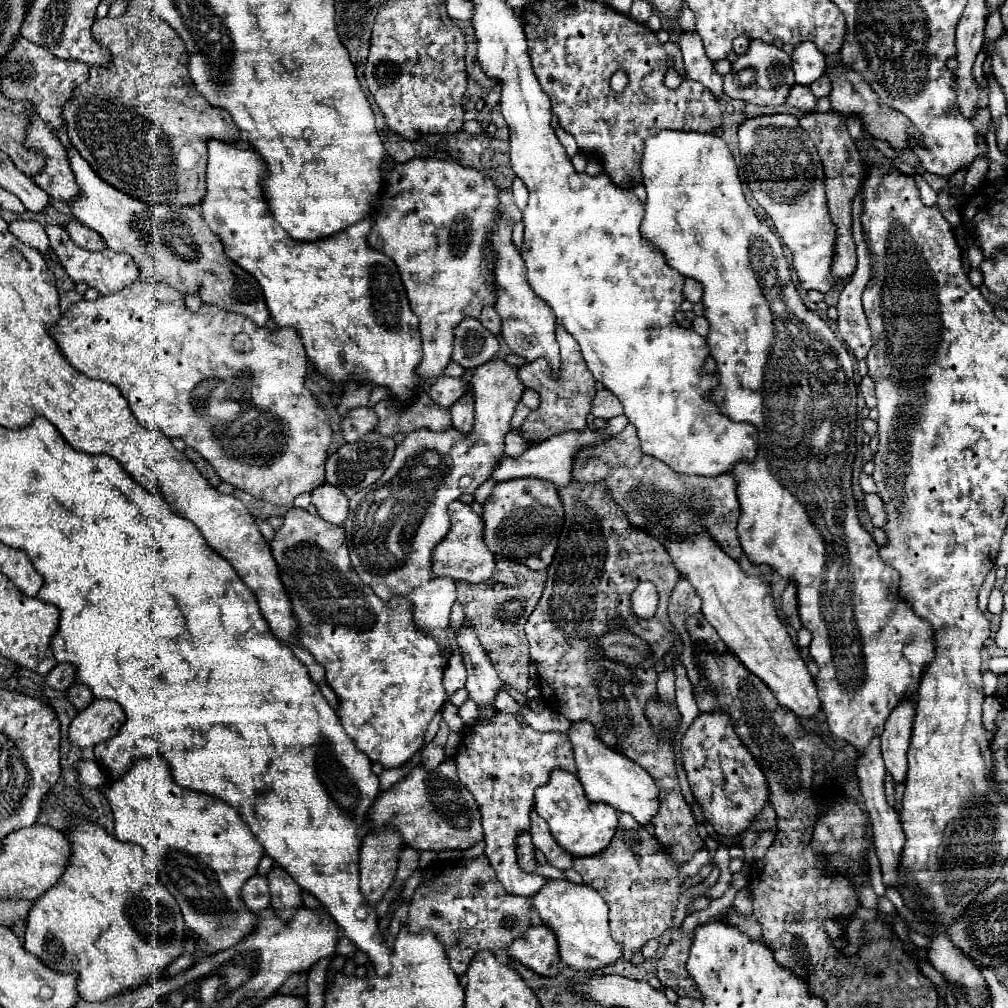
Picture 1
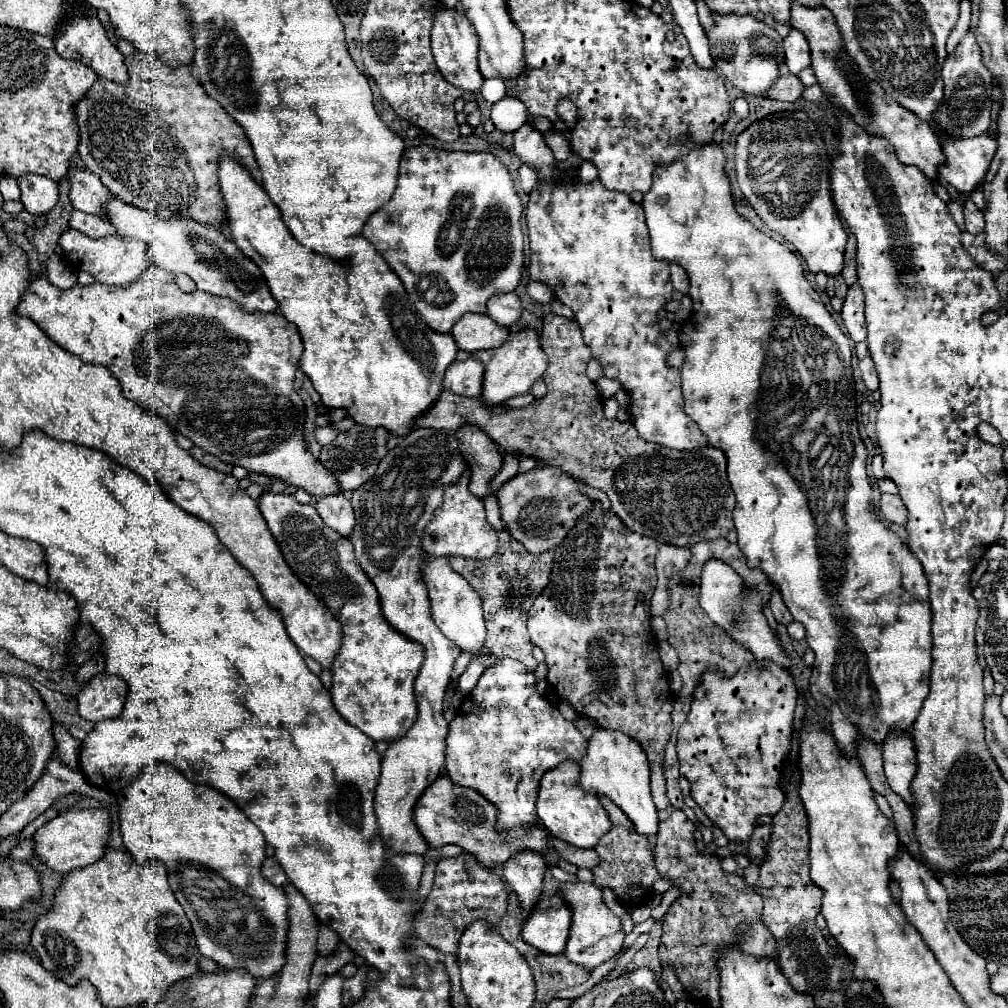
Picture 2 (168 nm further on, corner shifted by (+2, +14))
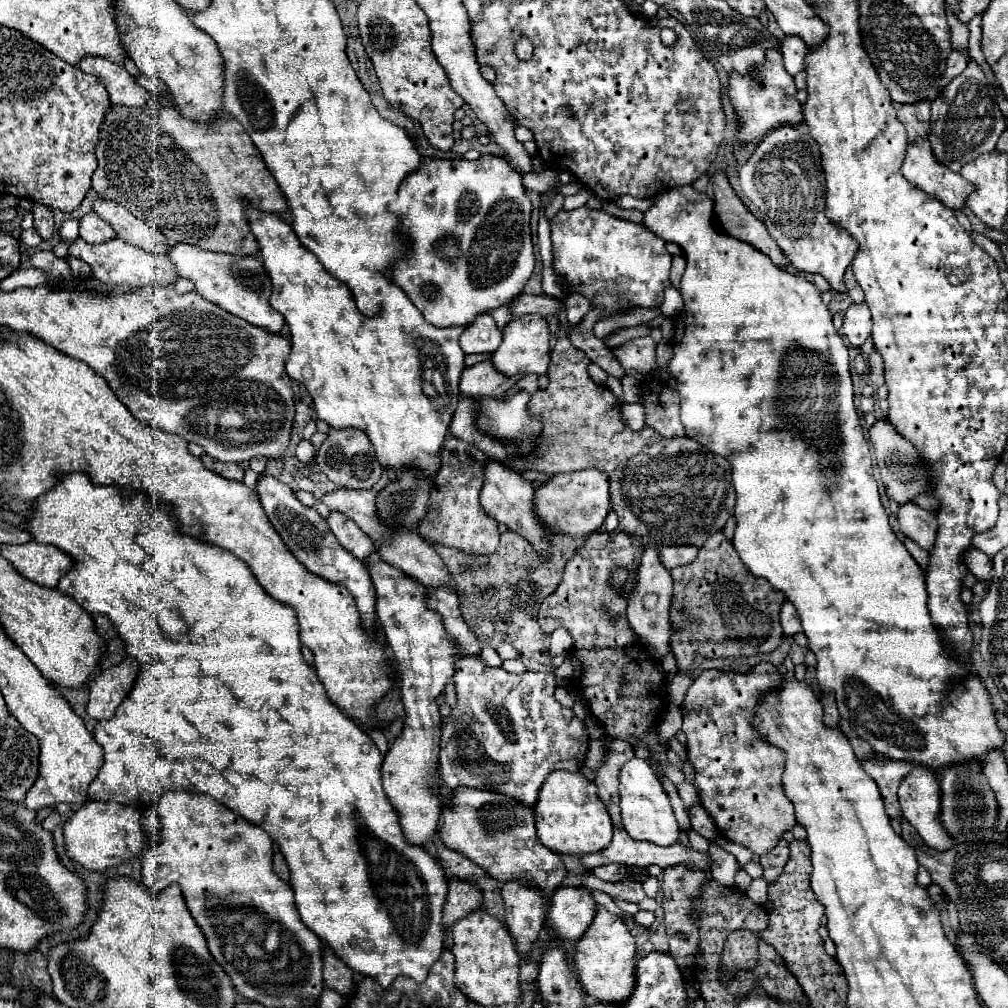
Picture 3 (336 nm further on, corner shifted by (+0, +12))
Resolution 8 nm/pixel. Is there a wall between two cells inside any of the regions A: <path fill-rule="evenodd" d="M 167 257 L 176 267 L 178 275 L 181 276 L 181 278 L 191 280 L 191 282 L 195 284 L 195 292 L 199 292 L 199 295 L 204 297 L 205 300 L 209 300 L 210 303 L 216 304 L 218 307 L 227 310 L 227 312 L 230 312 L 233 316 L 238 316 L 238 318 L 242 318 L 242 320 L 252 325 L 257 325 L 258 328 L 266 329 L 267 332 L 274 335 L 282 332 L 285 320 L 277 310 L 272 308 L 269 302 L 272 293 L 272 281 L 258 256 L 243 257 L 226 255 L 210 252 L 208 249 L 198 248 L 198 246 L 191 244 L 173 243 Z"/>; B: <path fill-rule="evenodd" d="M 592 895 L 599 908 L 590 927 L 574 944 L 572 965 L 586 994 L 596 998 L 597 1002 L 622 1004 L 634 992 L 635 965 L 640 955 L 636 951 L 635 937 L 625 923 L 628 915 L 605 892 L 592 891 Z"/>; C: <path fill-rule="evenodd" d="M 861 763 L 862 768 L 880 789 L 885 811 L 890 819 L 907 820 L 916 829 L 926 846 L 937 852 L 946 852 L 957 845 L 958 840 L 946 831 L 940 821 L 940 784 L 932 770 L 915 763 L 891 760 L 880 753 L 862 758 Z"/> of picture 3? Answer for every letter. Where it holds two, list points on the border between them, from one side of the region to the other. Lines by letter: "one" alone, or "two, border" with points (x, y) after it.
A: one
B: two, border (599, 906), (603, 905), (611, 913), (615, 913), (624, 920)
C: two, border (913, 763), (910, 772), (898, 785), (897, 789), (897, 797), (903, 818)

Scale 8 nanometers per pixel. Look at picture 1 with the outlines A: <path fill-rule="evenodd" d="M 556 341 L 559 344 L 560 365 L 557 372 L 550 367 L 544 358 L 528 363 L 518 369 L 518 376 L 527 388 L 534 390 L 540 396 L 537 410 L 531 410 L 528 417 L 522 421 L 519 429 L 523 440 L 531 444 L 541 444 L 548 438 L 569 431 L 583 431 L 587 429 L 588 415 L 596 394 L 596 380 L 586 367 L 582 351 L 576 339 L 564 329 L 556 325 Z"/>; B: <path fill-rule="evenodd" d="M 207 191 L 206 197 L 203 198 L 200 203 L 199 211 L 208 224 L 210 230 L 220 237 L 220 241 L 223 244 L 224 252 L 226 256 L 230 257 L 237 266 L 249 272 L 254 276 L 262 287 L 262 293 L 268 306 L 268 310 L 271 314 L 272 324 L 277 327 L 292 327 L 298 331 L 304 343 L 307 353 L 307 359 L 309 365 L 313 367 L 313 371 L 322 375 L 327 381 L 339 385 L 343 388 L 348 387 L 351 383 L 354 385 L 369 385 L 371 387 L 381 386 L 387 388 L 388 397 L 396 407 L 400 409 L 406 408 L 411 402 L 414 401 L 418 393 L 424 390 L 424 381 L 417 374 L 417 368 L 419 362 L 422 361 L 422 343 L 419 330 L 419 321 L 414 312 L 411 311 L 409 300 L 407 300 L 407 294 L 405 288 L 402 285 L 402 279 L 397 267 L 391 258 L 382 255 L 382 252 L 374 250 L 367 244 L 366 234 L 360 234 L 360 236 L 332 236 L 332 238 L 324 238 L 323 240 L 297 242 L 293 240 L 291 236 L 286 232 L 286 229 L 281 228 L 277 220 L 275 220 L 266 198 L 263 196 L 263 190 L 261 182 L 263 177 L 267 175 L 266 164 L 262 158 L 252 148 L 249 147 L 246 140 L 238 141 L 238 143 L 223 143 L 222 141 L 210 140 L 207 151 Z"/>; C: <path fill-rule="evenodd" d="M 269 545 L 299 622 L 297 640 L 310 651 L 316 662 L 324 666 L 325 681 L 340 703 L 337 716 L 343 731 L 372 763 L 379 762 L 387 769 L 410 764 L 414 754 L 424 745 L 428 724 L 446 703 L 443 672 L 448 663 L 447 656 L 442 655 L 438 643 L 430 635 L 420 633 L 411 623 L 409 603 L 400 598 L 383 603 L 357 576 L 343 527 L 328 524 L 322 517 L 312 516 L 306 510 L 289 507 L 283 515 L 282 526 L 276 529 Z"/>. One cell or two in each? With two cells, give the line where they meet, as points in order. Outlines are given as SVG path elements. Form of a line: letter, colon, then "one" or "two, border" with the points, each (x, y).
A: one
B: one
C: one

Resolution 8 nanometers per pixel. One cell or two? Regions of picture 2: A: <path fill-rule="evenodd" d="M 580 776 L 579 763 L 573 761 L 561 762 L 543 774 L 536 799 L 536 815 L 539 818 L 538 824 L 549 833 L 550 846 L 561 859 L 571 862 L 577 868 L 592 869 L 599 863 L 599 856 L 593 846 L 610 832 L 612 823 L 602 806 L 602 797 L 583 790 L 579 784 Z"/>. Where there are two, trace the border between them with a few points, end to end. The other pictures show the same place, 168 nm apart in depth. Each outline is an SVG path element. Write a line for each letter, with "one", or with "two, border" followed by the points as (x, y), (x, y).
A: two, border (549, 835), (554, 835), (579, 847), (592, 849)

